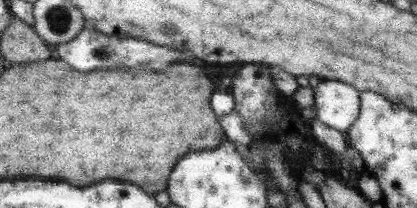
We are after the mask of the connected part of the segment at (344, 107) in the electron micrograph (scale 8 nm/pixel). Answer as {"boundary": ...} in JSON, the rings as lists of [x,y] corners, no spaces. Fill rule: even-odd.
{"boundary":[[[338,79],[320,80],[312,91],[314,91],[314,106],[312,108],[316,111],[314,119],[318,119],[322,124],[346,134],[361,114],[361,93],[357,87],[340,82]]]}

